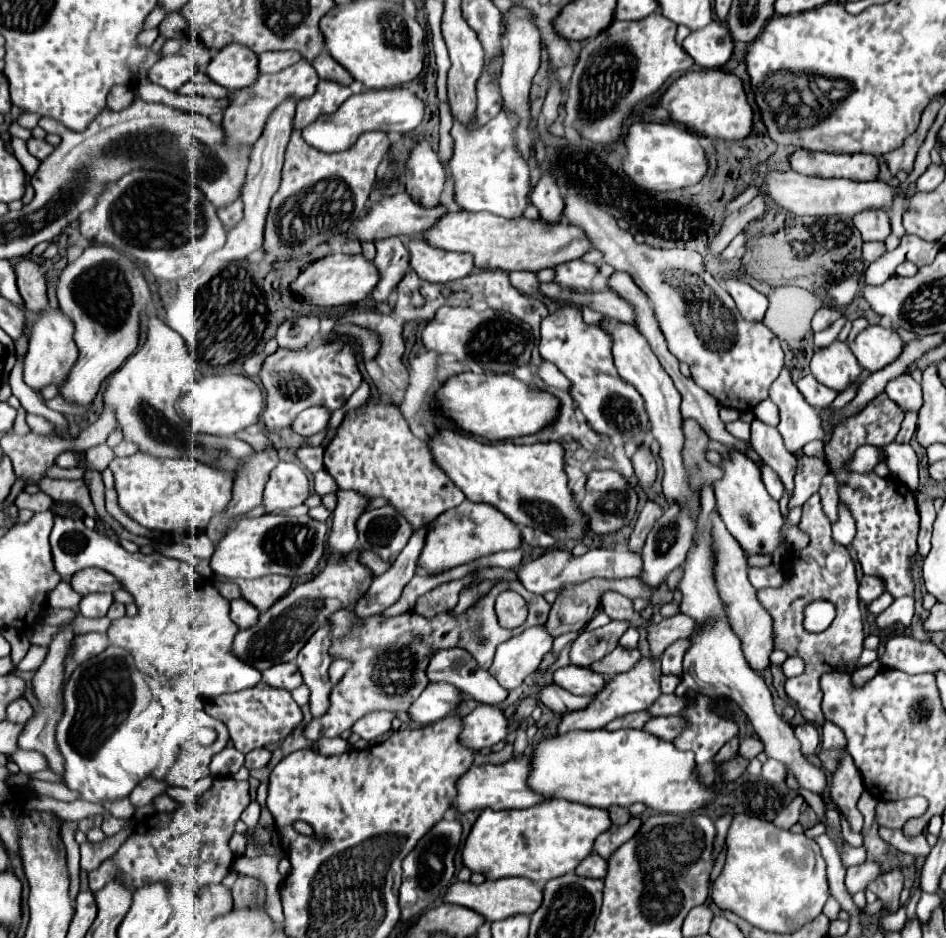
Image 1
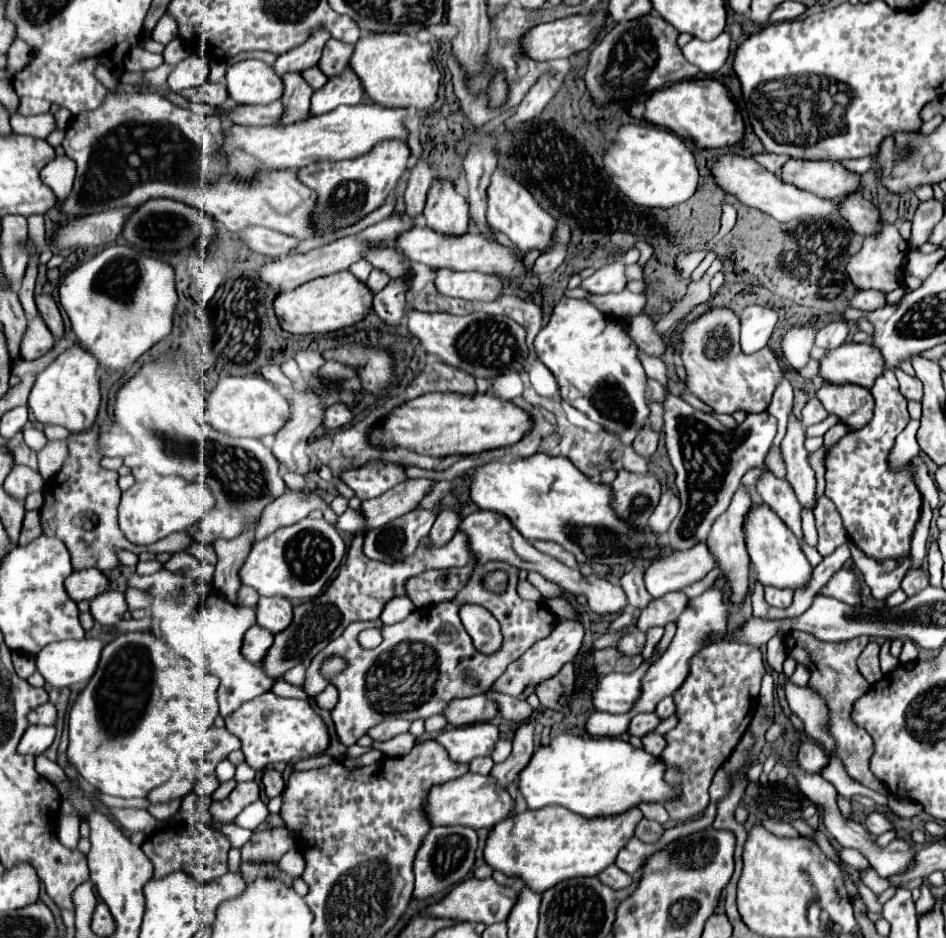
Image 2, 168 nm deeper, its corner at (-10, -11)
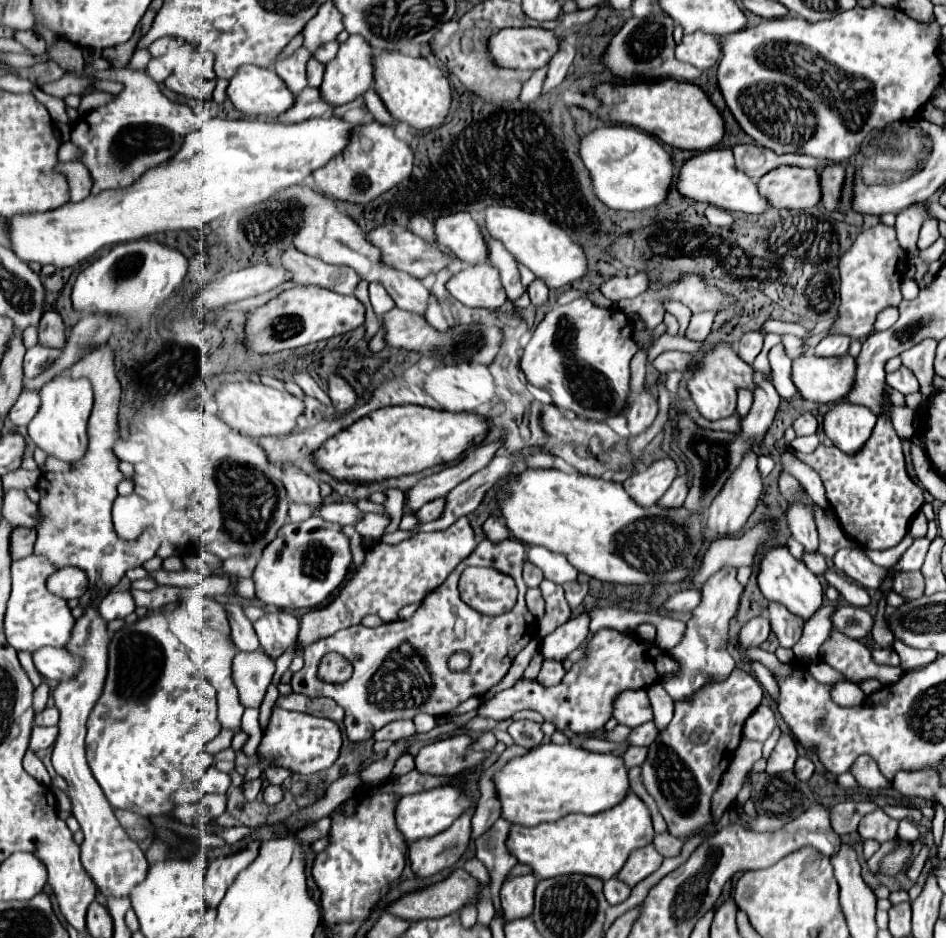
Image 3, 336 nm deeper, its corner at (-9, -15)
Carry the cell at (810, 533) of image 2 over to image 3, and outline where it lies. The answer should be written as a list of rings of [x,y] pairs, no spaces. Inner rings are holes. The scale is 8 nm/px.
[[[816,551],[816,553],[804,553],[804,563],[812,569],[812,573],[822,575],[826,571],[826,559]]]

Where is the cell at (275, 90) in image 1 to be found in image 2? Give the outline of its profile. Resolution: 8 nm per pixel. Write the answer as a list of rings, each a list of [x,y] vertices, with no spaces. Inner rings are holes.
[[[317,65],[311,67],[311,69],[307,69],[307,71],[303,71],[301,75],[303,75],[303,79],[305,79],[313,89],[319,89],[319,87],[323,87],[323,85],[327,83],[327,75],[323,75],[323,71],[321,71]]]

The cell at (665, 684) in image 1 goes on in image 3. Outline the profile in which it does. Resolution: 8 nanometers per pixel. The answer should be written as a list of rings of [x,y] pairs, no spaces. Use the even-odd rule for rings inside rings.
[[[648,721],[648,723],[640,725],[640,727],[636,727],[636,729],[630,733],[628,741],[630,741],[632,745],[650,745],[656,737],[658,737],[658,727],[656,727],[654,721]]]

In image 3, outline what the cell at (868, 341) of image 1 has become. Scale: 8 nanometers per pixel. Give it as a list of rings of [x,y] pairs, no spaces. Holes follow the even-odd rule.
[[[804,355],[794,361],[792,381],[800,395],[816,403],[834,403],[850,393],[856,383],[856,359]]]

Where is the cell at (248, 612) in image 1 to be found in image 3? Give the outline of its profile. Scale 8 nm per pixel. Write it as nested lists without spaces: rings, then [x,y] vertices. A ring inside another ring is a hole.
[[[262,649],[238,651],[232,663],[232,671],[242,705],[260,707],[274,675],[274,659],[270,659],[270,655],[266,655]]]

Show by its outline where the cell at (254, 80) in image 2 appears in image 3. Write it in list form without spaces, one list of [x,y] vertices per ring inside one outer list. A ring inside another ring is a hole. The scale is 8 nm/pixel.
[[[240,67],[226,89],[232,105],[252,117],[278,117],[294,103],[288,87],[272,69]]]

